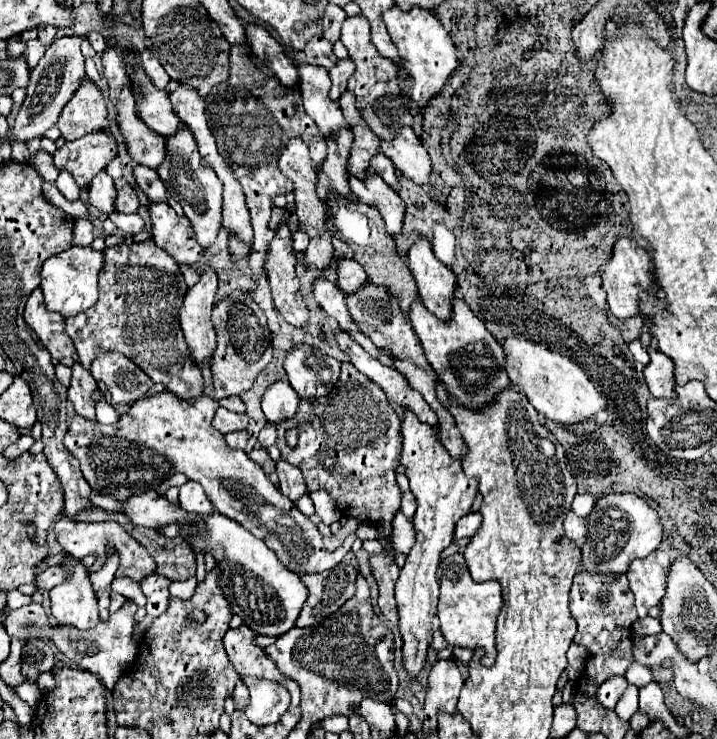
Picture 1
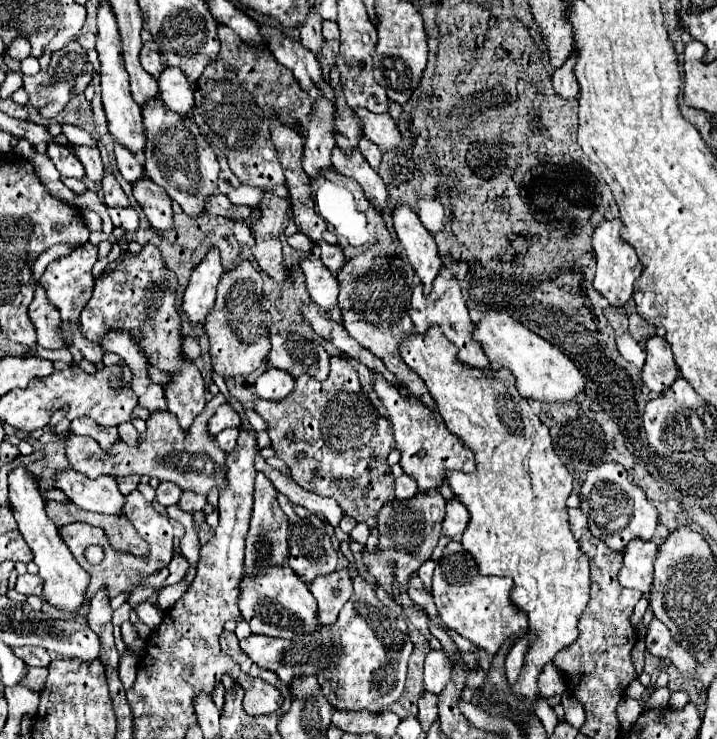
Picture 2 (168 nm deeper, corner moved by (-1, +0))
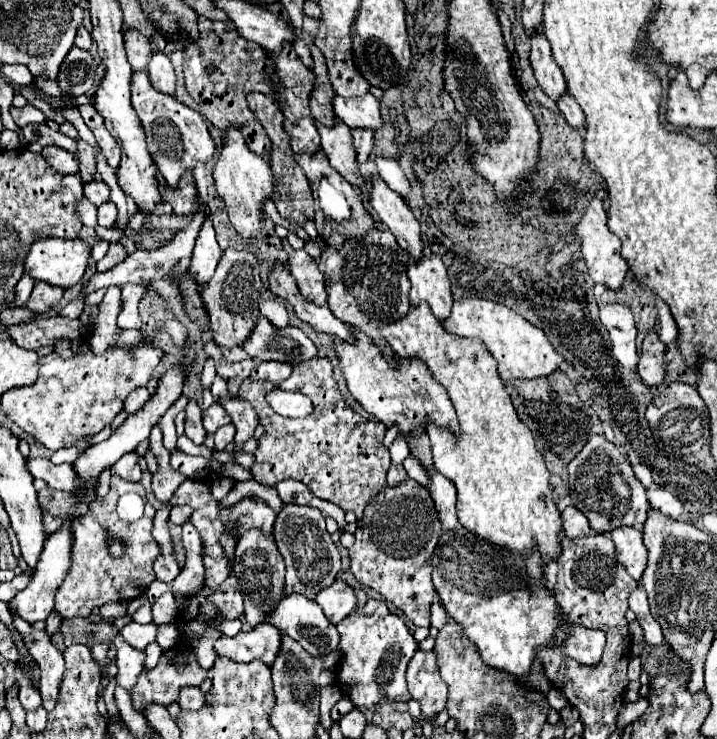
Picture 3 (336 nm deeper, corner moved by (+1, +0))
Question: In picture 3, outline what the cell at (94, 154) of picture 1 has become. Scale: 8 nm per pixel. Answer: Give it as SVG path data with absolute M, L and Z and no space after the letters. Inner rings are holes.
M56 145L44 147L42 149L42 157L48 161L48 165L52 165L52 169L56 169L62 175L78 171L78 161L74 159L74 155L68 153L66 149L56 147Z

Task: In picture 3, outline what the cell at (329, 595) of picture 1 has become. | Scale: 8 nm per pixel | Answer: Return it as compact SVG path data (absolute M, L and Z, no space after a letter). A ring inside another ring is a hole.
M336 579L330 587L322 589L316 595L316 603L322 607L324 615L330 619L330 623L338 625L356 607L356 595L350 585Z

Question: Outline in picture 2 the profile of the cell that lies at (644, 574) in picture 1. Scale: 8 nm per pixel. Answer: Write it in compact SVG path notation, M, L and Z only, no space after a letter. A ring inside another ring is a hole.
M634 539L624 549L624 565L620 569L620 585L628 589L638 589L644 597L650 593L652 585L652 565L658 553L658 545L654 541Z

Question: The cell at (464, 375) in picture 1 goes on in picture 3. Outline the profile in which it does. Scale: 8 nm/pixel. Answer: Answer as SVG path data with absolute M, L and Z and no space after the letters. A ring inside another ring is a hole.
M434 253L422 255L420 261L408 261L408 279L412 283L410 303L418 305L426 299L438 321L444 321L452 309L452 291L446 267Z

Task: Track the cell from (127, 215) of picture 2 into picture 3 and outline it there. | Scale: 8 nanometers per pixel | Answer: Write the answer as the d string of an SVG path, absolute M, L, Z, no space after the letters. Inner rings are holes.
M106 201L104 205L98 207L98 225L102 227L112 227L116 223L116 205L112 201Z

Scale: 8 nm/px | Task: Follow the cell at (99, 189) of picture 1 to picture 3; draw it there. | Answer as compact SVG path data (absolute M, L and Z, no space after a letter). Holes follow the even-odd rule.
M46 123L28 125L26 129L22 129L22 133L24 133L24 139L30 141L30 143L36 141L42 147L44 145L58 145L58 147L64 147L66 151L70 151L70 153L76 153L76 141L66 137L66 135L62 135L60 131L52 131Z

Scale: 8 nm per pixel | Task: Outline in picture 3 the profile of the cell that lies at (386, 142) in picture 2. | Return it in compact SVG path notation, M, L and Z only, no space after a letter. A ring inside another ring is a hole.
M370 93L356 99L346 99L340 95L334 95L334 113L340 117L350 129L378 129L382 125L378 99Z

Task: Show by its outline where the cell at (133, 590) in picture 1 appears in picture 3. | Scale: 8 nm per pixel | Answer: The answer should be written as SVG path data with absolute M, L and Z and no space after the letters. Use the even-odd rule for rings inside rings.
M160 625L160 629L158 629L158 639L156 639L156 641L158 641L158 645L160 645L164 651L176 647L178 639L180 639L180 633L178 633L176 627L172 627L172 625Z

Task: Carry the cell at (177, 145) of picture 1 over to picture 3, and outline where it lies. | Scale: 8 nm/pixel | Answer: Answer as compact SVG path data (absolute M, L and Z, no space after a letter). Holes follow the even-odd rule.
M132 73L132 105L146 131L148 151L168 185L178 185L184 169L192 169L198 161L206 163L208 159L212 159L216 145L202 115L180 103L176 97L158 93L150 83L148 73Z

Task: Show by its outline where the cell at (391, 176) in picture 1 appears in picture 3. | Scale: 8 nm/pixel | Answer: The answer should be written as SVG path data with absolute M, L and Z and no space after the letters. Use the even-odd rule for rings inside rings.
M352 129L352 137L354 137L354 147L358 153L358 161L364 163L368 161L372 147L374 147L374 133L370 129Z

